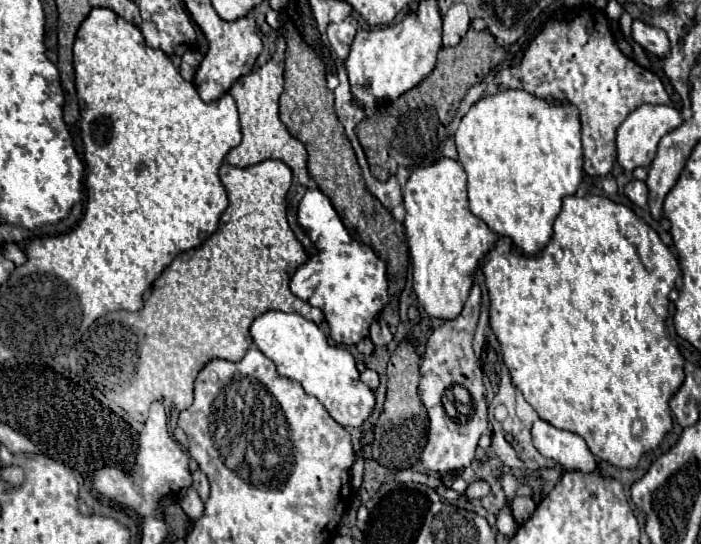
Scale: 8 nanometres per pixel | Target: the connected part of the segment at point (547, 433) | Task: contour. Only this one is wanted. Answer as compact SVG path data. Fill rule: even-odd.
M538 419L532 427L532 439L536 449L560 463L568 471L580 471L580 473L596 473L598 463L594 453L588 449L586 441L570 431L556 429L554 425Z

